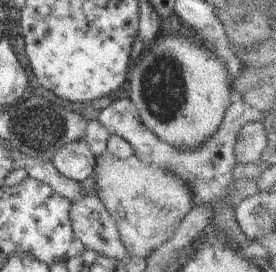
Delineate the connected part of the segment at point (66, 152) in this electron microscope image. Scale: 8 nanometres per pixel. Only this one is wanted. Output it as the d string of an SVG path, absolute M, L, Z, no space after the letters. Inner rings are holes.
M82 137L65 144L52 156L54 166L65 177L81 183L90 179L95 171L96 156Z

